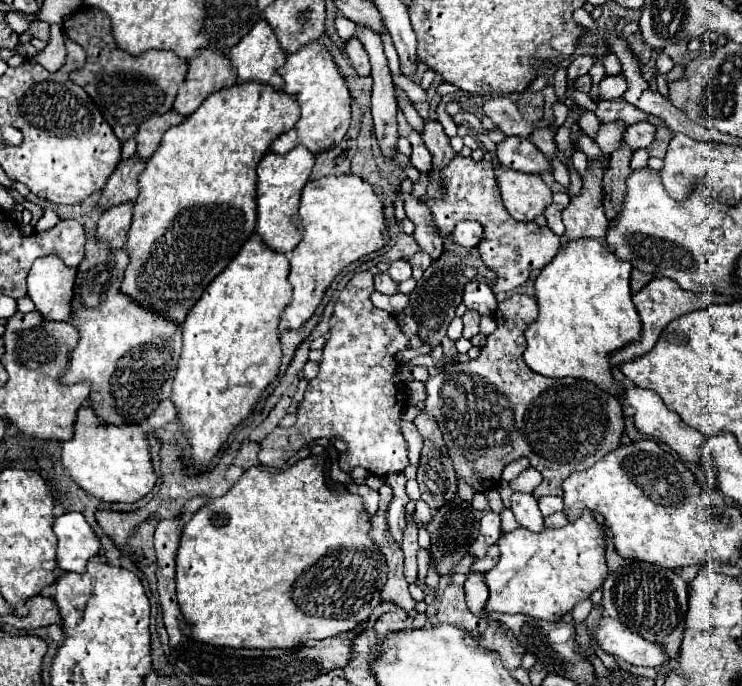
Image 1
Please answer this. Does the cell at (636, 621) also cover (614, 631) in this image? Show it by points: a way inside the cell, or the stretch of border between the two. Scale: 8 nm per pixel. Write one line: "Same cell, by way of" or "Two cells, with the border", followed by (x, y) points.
Two cells, with the border (603, 615), (619, 620), (622, 624), (626, 625), (626, 628), (635, 632), (635, 635), (642, 636), (644, 640), (659, 644), (663, 651)

